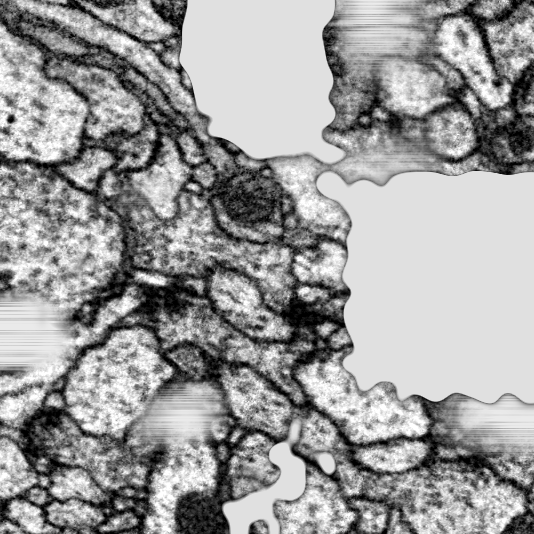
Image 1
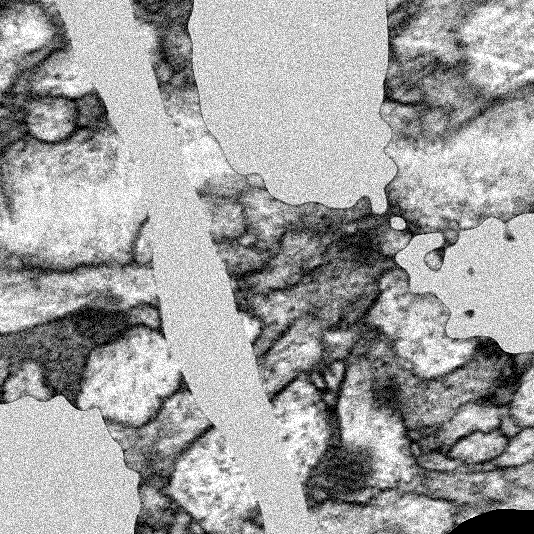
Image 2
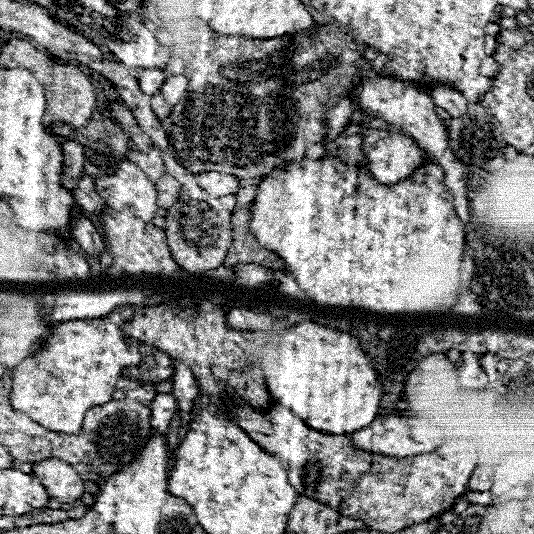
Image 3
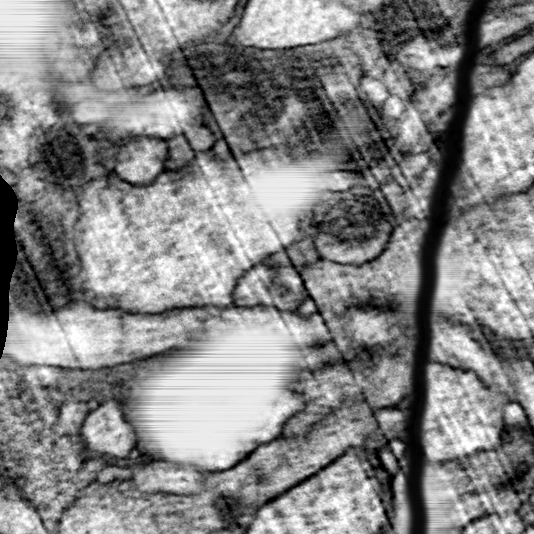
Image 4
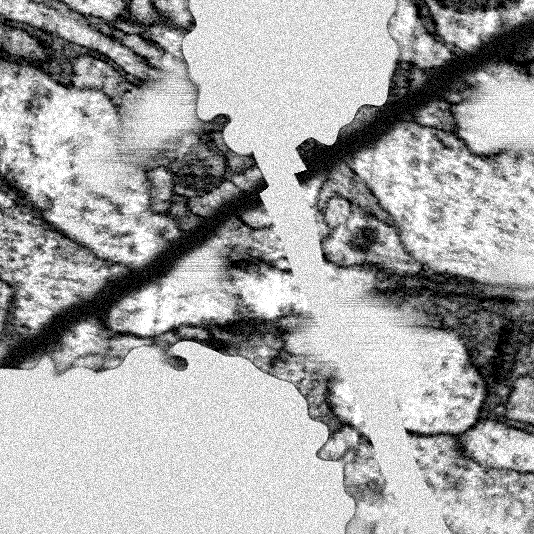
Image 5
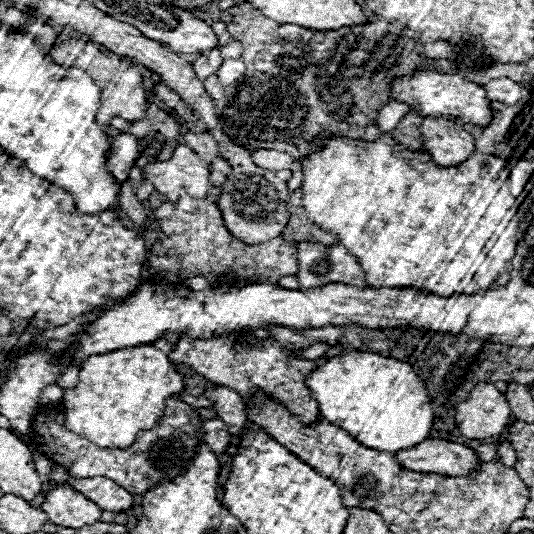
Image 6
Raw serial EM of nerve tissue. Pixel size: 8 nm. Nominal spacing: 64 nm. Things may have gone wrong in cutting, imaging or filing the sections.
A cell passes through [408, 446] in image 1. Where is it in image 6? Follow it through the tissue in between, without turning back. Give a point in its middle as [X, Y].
[440, 456]

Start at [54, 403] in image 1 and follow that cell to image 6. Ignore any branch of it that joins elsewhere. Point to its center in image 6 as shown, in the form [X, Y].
[53, 395]

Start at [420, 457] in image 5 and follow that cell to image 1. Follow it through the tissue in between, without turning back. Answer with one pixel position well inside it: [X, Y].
[449, 512]

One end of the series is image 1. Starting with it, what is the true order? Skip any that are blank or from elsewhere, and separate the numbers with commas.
1, 2, 4, 6, 3, 5

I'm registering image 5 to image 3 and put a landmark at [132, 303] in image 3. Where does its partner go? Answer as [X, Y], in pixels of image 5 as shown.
[186, 323]

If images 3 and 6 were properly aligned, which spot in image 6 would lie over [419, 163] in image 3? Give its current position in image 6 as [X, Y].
[476, 152]

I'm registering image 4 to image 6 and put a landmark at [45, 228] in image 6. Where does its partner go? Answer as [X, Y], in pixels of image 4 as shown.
[516, 245]

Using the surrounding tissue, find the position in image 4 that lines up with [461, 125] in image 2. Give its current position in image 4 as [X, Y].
[464, 209]

